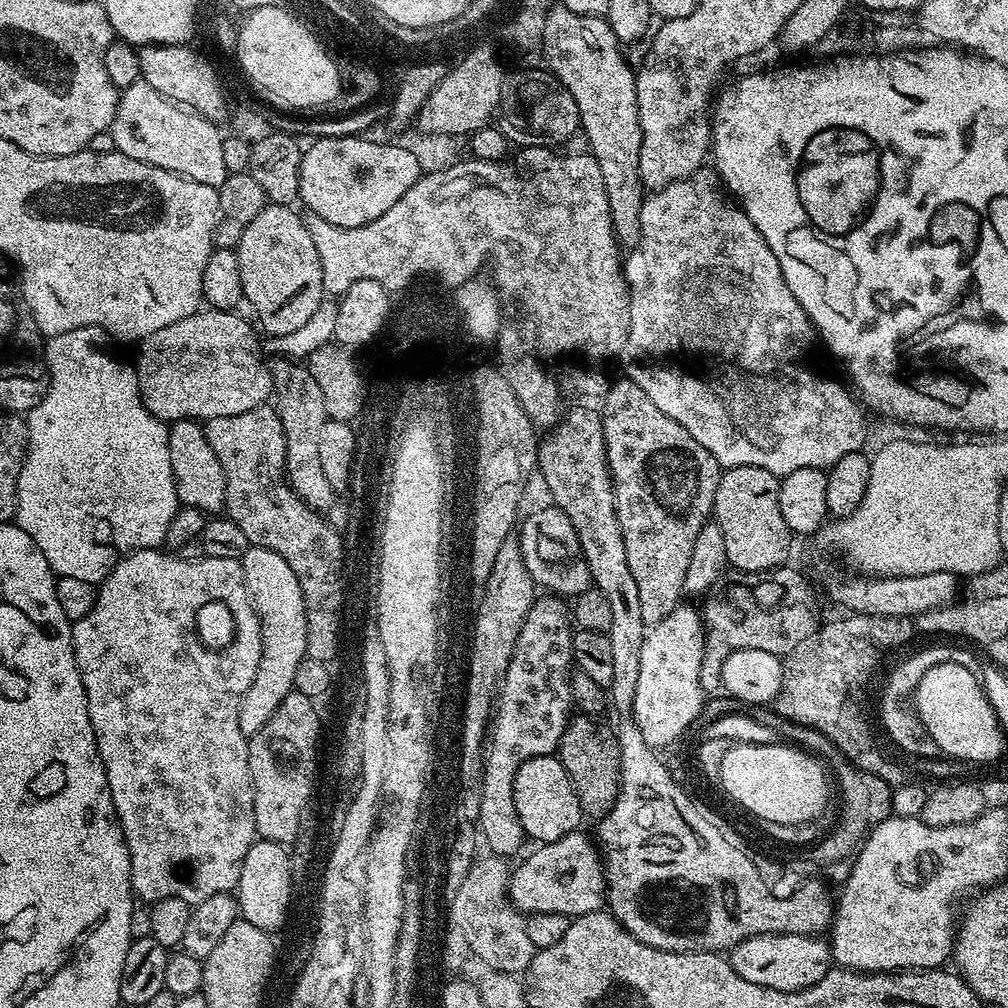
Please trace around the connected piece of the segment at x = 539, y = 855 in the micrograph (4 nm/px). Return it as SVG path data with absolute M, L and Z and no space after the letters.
M577 830L558 838L549 844L541 843L537 852L532 852L520 864L520 869L513 871L510 876L508 895L512 905L525 914L537 912L553 912L569 918L582 914L599 912L606 904L606 864L602 852L584 830Z

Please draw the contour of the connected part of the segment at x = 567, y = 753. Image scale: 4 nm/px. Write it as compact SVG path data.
M584 714L569 720L564 737L560 739L558 758L576 788L581 813L585 817L603 818L620 797L620 743L608 726L595 722Z

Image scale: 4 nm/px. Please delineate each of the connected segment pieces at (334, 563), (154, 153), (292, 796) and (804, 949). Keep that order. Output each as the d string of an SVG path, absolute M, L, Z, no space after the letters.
M261 406L246 410L246 414L207 421L204 424L204 436L210 446L214 446L214 454L218 462L222 462L222 470L226 474L224 507L228 519L242 526L242 534L246 534L249 545L274 550L276 554L282 554L286 562L290 562L290 570L298 574L298 582L302 586L308 627L312 630L312 648L316 648L316 658L324 656L324 652L332 648L332 632L336 632L337 617L342 616L339 611L343 597L340 591L340 548L343 544L321 524L324 516L304 503L304 499L288 483L284 463L286 434L282 430L282 418L276 413L275 407Z
M138 79L121 91L110 130L114 134L117 152L219 189L230 173L222 159L224 136L216 128L219 127L213 121L177 104L175 100L167 100L154 90L154 86Z
M301 692L286 694L282 706L274 710L270 722L250 737L248 765L252 775L254 798L254 822L257 837L288 839L296 831L297 817L308 794L312 780L313 748L318 732L318 714L308 704Z
M809 934L756 935L731 949L730 959L736 972L747 981L783 992L796 992L815 985L832 966L831 945L822 938Z

